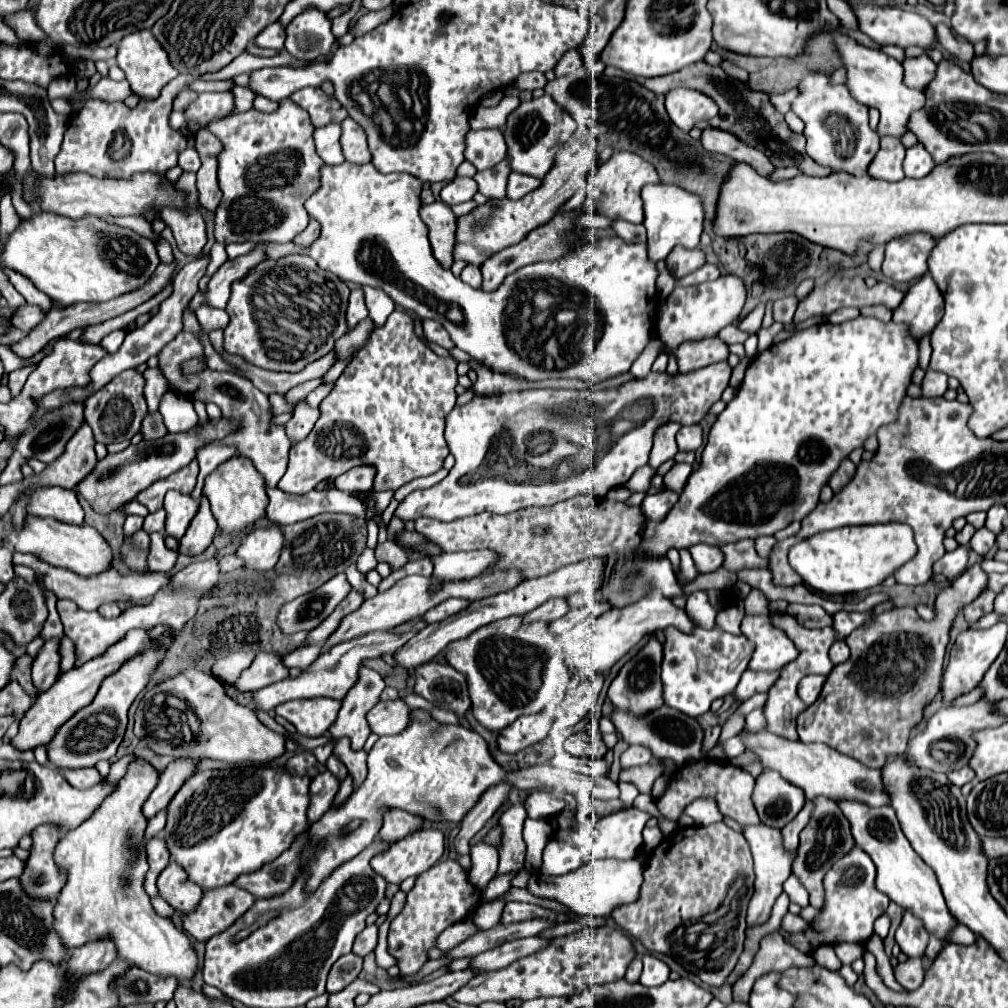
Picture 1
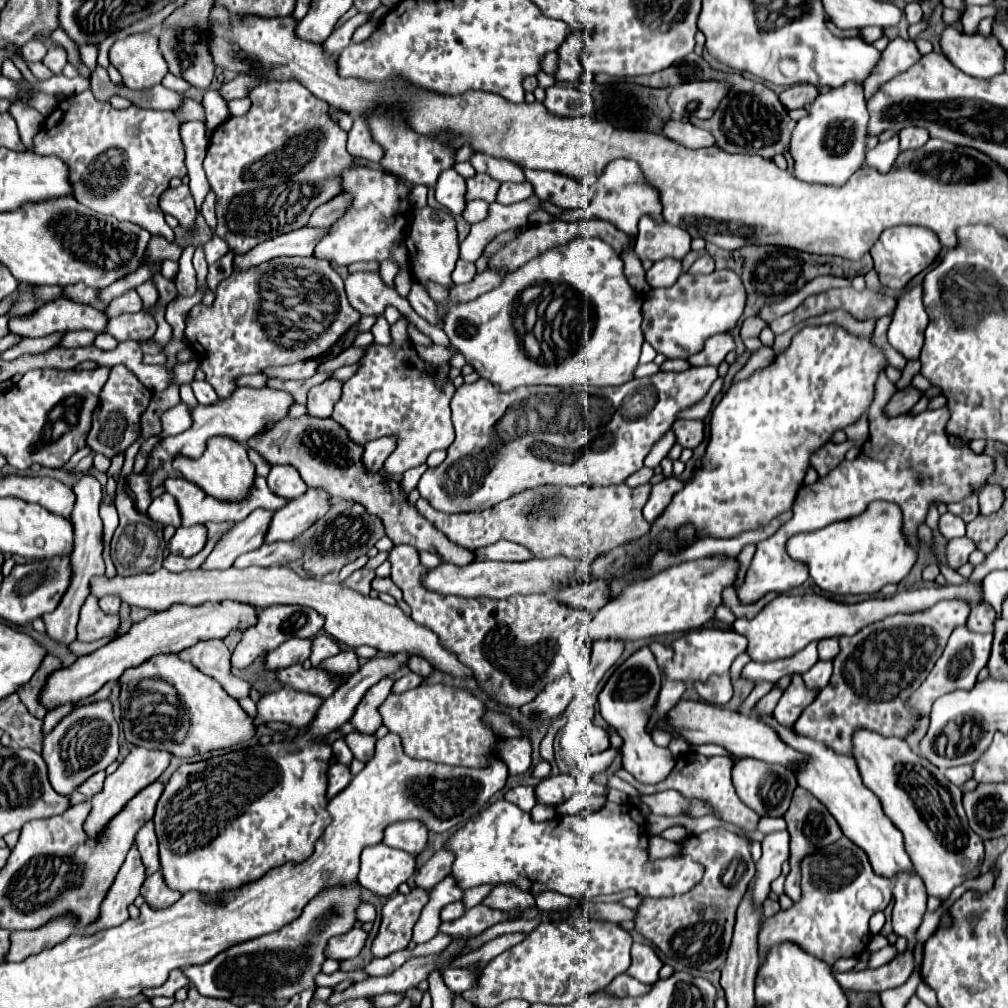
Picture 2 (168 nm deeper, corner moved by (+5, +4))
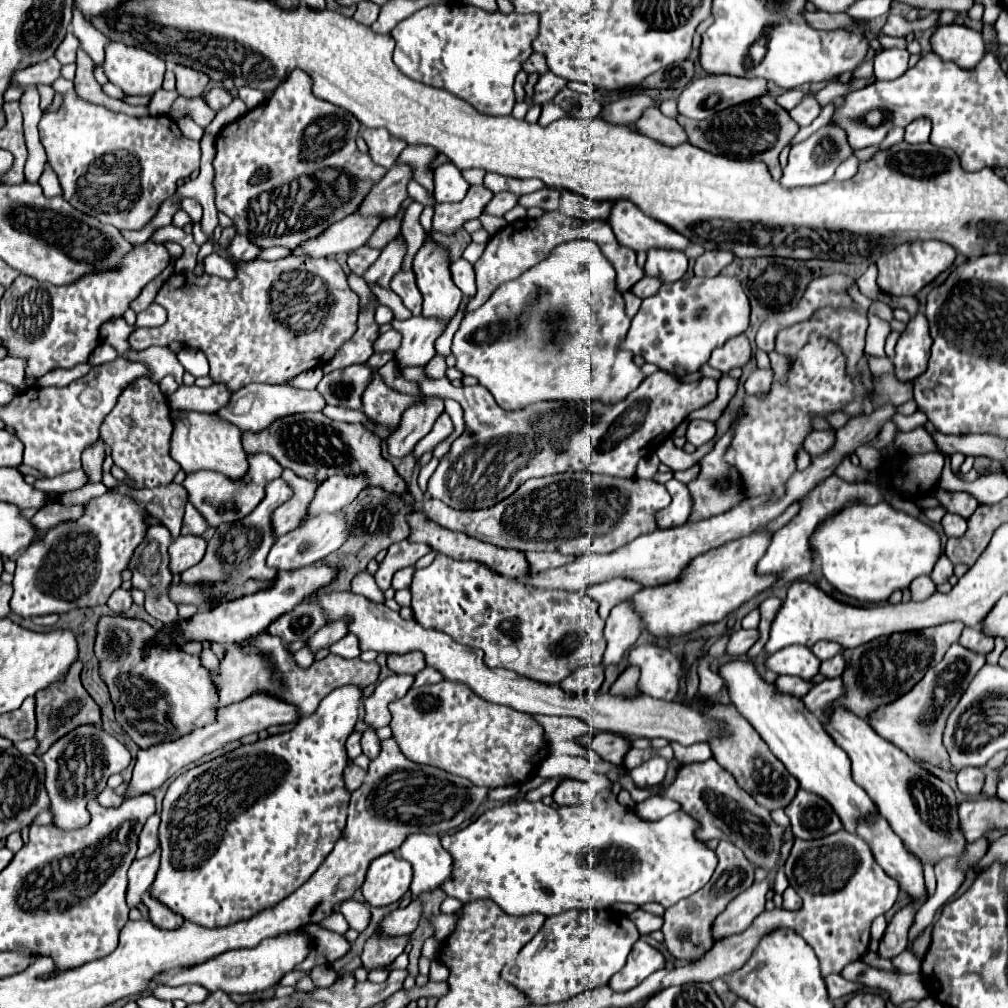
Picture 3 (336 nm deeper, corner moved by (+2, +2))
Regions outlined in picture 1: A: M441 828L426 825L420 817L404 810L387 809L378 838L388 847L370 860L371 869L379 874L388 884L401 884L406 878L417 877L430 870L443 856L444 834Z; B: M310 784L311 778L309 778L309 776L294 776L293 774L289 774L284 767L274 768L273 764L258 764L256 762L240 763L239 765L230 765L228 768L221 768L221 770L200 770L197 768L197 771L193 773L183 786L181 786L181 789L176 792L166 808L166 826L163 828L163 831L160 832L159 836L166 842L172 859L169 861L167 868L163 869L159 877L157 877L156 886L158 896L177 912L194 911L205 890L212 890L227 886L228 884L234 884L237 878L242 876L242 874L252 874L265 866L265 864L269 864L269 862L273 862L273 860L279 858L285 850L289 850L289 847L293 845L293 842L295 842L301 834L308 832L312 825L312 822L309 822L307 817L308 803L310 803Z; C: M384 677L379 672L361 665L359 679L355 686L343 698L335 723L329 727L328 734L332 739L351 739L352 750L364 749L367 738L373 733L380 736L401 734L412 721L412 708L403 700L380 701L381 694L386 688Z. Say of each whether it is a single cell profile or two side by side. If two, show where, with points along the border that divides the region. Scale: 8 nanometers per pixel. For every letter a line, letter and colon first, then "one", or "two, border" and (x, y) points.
A: two, border (426, 825), (407, 835), (388, 846)
B: two, border (171, 860), (194, 883), (204, 890)
C: two, border (380, 701), (366, 714), (367, 725), (372, 732)

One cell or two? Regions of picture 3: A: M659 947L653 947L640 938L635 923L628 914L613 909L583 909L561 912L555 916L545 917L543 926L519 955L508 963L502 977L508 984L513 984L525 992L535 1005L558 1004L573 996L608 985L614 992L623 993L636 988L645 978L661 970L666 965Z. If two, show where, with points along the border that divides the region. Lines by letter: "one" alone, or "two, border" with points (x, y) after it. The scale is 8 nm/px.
A: two, border (640, 938), (632, 945), (624, 964), (608, 980), (608, 984)

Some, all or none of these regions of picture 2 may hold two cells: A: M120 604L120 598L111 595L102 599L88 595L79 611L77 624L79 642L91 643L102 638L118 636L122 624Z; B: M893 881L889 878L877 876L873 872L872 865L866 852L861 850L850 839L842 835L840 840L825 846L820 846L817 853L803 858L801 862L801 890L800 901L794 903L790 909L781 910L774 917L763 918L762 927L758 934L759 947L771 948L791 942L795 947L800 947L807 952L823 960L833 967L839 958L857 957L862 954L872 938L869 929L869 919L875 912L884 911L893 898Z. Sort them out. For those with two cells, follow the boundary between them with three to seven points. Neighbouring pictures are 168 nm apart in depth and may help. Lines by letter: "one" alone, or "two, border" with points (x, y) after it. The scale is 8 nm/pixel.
A: two, border (99, 599), (98, 605), (104, 612), (110, 614), (118, 613)
B: one

